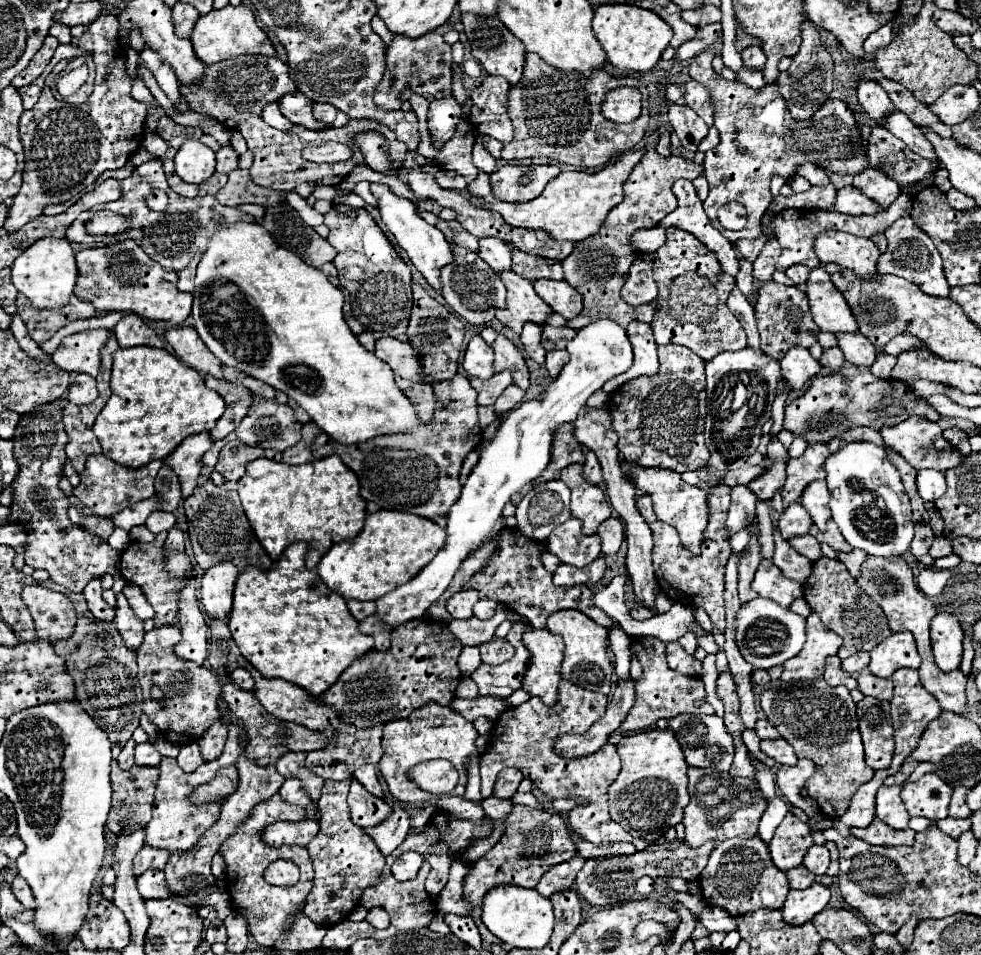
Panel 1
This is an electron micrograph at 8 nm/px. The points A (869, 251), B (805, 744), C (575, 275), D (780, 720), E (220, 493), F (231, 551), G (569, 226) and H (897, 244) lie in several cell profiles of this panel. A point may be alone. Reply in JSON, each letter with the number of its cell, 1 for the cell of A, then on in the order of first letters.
{"A":1,"B":2,"C":3,"D":2,"E":4,"F":4,"G":5,"H":6}

